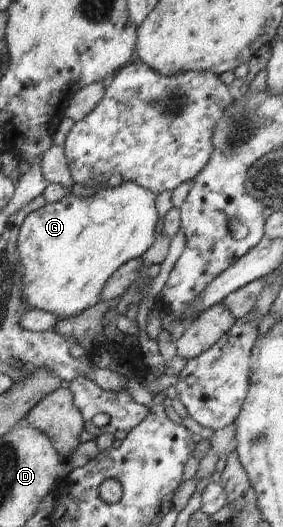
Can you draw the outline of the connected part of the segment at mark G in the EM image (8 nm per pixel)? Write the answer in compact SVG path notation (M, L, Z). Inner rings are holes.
M126 181L114 189L104 187L88 198L69 193L58 202L45 203L30 212L20 226L17 245L22 266L21 293L28 309L54 313L58 320L65 320L96 305L110 276L129 259L140 258L154 243L158 218L156 195Z

